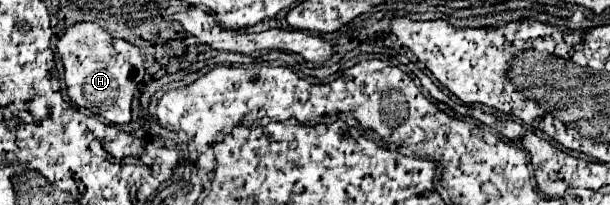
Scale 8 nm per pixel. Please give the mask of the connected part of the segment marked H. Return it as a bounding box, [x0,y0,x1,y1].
[58,23,144,123]

